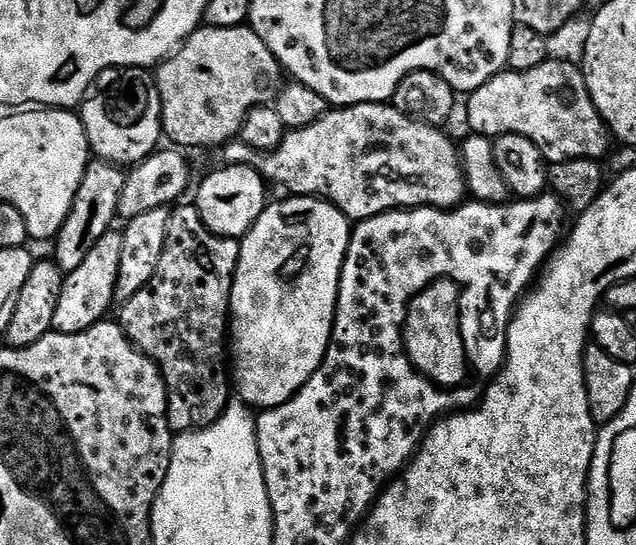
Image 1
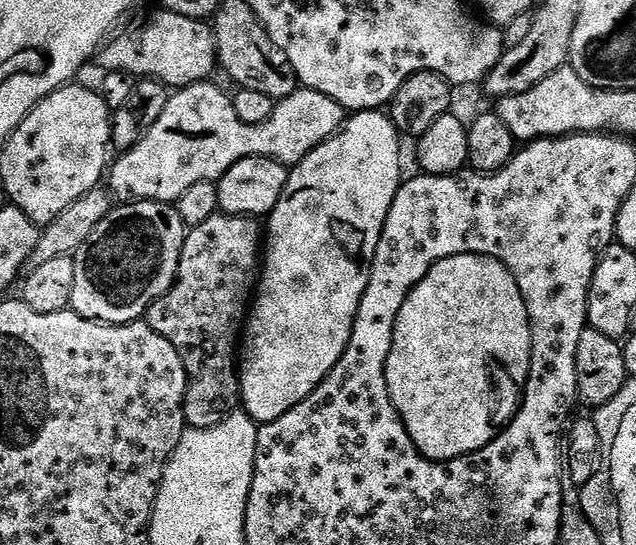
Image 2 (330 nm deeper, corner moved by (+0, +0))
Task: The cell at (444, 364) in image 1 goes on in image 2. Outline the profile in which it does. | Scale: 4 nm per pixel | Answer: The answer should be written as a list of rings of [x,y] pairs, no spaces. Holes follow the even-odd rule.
[[[474,254],[446,258],[435,264],[426,274],[426,278],[422,278],[422,282],[418,282],[418,286],[410,290],[406,302],[402,302],[402,310],[398,310],[398,318],[394,322],[394,342],[390,346],[390,358],[386,358],[386,386],[390,390],[392,405],[398,410],[406,426],[406,434],[410,434],[414,446],[426,459],[447,462],[456,460],[460,456],[469,456],[471,452],[477,452],[491,445],[494,429],[492,429],[492,380],[488,377],[488,367],[491,366],[492,360],[497,360],[508,371],[509,378],[516,383],[516,386],[522,386],[527,382],[532,361],[532,319],[522,298],[522,290],[518,290],[514,274],[510,274],[510,270],[506,270],[506,266],[502,266],[502,262],[494,258]]]

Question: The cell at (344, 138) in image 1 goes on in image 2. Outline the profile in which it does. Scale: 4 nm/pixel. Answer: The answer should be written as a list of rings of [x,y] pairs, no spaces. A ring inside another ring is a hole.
[[[216,82],[191,84],[169,95],[166,110],[162,110],[162,118],[158,118],[158,122],[150,126],[146,138],[142,138],[138,146],[115,157],[107,173],[106,184],[113,197],[124,202],[157,200],[159,204],[175,205],[176,201],[182,198],[182,194],[190,190],[190,186],[198,186],[198,182],[203,180],[219,181],[220,177],[226,174],[226,170],[242,162],[242,158],[261,156],[276,160],[285,166],[295,166],[321,142],[335,136],[343,128],[345,119],[346,109],[338,102],[334,102],[334,98],[326,94],[318,94],[313,88],[300,86],[294,94],[277,103],[274,114],[270,114],[266,122],[247,124],[242,122],[242,118],[238,118],[238,114],[234,114],[232,96],[221,89]]]

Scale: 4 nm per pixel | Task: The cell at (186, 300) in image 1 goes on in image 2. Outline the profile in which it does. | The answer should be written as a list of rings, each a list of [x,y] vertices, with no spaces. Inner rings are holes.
[[[217,214],[191,229],[184,238],[182,258],[171,290],[148,308],[146,323],[178,350],[178,358],[182,358],[188,375],[188,389],[184,395],[184,423],[188,428],[213,428],[241,407],[238,341],[262,268],[262,228],[256,224],[259,223],[255,219],[246,216]]]

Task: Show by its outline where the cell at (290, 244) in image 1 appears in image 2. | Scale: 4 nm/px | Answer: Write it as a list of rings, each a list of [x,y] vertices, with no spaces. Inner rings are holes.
[[[380,110],[358,112],[349,115],[344,121],[343,128],[335,136],[321,142],[313,152],[306,154],[306,158],[302,158],[302,162],[295,164],[289,171],[288,181],[282,190],[282,198],[278,198],[278,206],[274,206],[274,210],[269,212],[266,217],[268,228],[266,224],[266,243],[262,248],[262,275],[259,277],[258,287],[246,317],[246,327],[242,332],[242,359],[238,364],[240,403],[243,411],[247,412],[249,418],[256,421],[257,425],[274,422],[278,418],[282,418],[282,414],[286,414],[294,406],[298,406],[298,402],[305,400],[328,377],[330,370],[334,370],[334,366],[342,358],[342,354],[352,337],[354,318],[358,314],[362,294],[368,285],[372,259],[378,250],[378,242],[388,217],[388,211],[402,183],[402,175],[400,176],[400,140],[402,141],[401,133],[397,132],[396,127],[392,125],[391,115]]]

